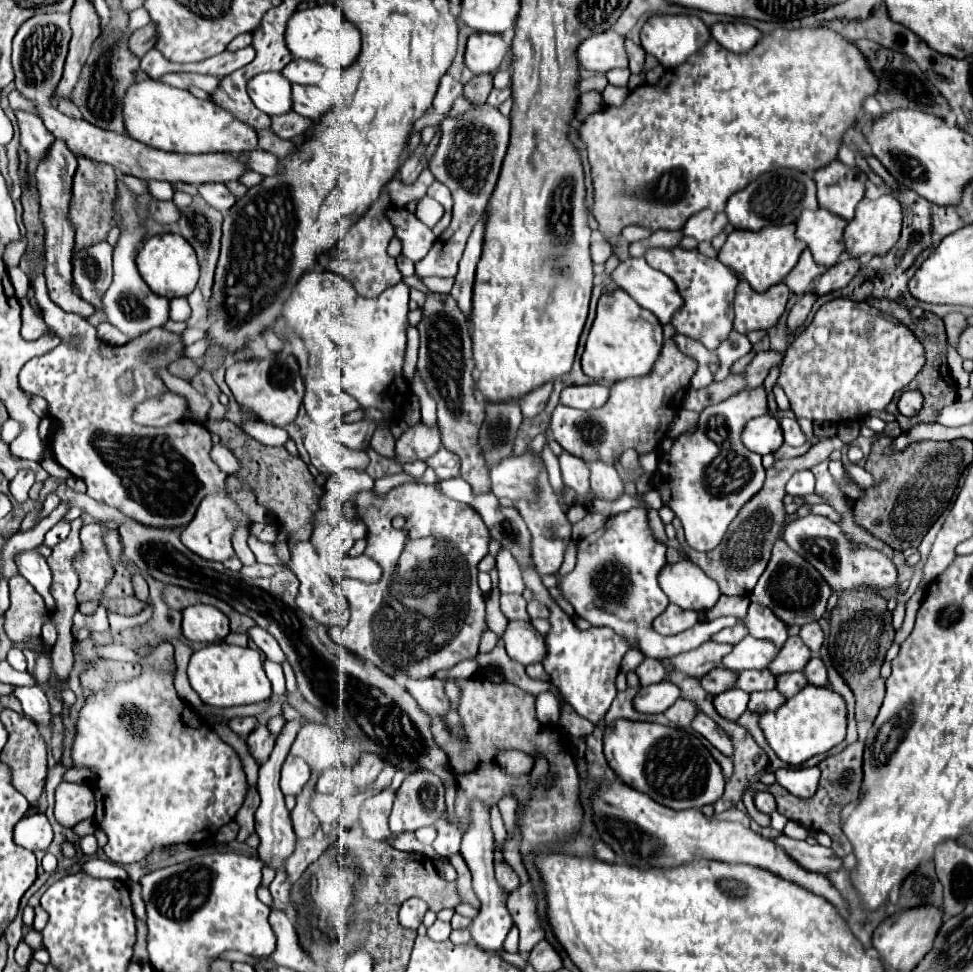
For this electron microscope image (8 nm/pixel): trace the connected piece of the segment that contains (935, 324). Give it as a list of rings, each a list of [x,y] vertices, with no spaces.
[[[869,298],[867,302],[873,304],[873,306],[877,306],[881,312],[887,312],[887,314],[895,316],[899,322],[907,324],[907,328],[911,328],[911,332],[919,338],[919,342],[921,342],[923,348],[925,348],[925,366],[923,366],[923,370],[915,376],[915,380],[907,386],[907,390],[919,390],[919,392],[923,394],[925,402],[923,402],[921,412],[919,412],[917,416],[913,416],[913,418],[903,416],[903,414],[899,412],[899,408],[897,408],[897,402],[899,402],[901,392],[895,394],[895,398],[893,398],[891,404],[887,406],[887,412],[891,412],[891,414],[897,416],[897,422],[901,424],[903,430],[911,428],[911,426],[917,424],[917,422],[933,422],[933,420],[931,420],[931,412],[937,412],[943,404],[951,404],[951,402],[955,402],[955,398],[957,398],[957,394],[955,394],[957,388],[955,388],[955,382],[953,382],[953,378],[951,378],[951,372],[949,372],[949,366],[947,366],[947,360],[945,360],[945,324],[943,324],[943,320],[937,318],[935,314],[923,316],[923,318],[913,318],[901,304],[891,302],[891,300],[875,300],[875,298]]]

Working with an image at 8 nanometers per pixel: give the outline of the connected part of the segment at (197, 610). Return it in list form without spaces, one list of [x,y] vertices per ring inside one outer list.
[[[193,604],[183,610],[183,634],[195,642],[221,642],[229,634],[229,618],[207,604]]]

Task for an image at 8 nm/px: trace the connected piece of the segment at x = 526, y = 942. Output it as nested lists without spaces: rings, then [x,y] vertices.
[[[531,886],[515,890],[515,896],[509,896],[507,902],[509,912],[513,914],[513,920],[521,932],[519,938],[519,954],[529,954],[533,946],[543,940],[543,930],[539,928],[539,918],[537,918],[537,900],[533,896]]]

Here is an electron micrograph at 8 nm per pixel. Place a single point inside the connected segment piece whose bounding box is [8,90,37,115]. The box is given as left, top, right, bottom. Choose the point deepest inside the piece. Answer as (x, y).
(17, 102)

